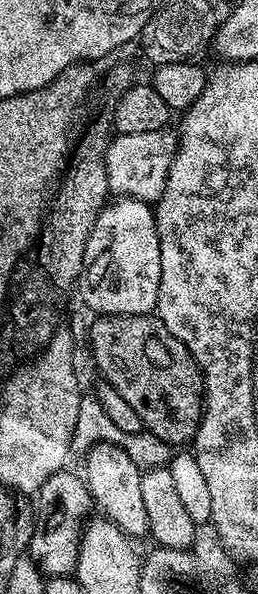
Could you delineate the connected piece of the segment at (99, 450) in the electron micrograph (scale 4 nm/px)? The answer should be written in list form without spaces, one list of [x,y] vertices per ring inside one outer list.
[[[101,442],[92,446],[85,453],[87,458],[87,473],[85,482],[94,501],[94,508],[103,513],[102,516],[112,521],[122,533],[132,539],[146,538],[149,527],[148,516],[145,511],[144,496],[141,493],[143,473],[139,462],[130,452],[123,450],[122,444]]]

